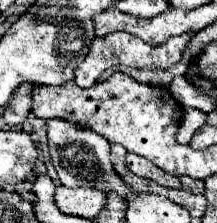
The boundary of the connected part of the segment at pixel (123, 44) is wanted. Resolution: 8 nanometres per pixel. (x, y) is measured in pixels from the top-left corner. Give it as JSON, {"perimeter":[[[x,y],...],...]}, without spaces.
{"perimeter":[[[112,32],[108,34],[106,38],[96,38],[92,42],[92,48],[84,60],[84,64],[80,64],[76,68],[76,78],[74,82],[78,86],[92,86],[98,76],[110,68],[112,64],[118,66],[118,64],[124,64],[124,66],[134,66],[134,68],[170,68],[174,66],[178,60],[182,58],[182,50],[184,50],[190,41],[190,38],[195,32],[183,34],[182,36],[172,37],[166,43],[160,46],[151,46],[146,42],[138,42],[138,40],[132,40],[132,34],[124,34],[124,32]]]}

